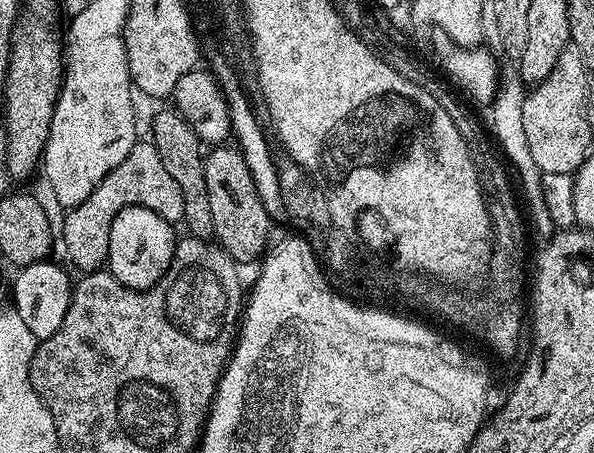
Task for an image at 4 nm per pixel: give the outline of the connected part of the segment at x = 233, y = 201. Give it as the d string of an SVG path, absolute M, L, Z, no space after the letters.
M217 145L210 151L213 152L204 156L203 166L207 177L207 194L211 196L212 238L217 239L222 250L238 265L260 260L270 246L271 218L255 189L251 169L247 169L247 161L236 146Z

